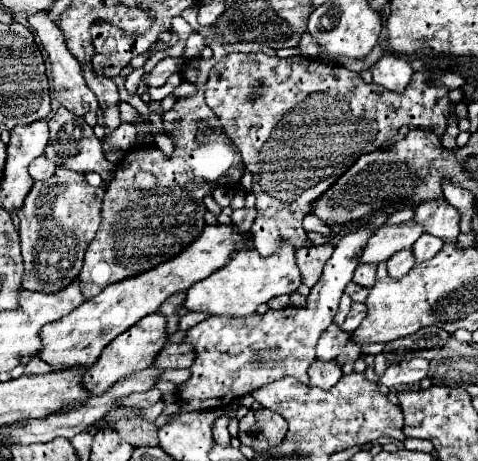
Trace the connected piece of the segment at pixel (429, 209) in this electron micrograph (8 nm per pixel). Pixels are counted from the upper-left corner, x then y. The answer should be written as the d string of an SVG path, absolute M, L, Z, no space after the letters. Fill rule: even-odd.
M439 199L439 201L431 201L431 203L421 203L415 209L413 221L423 225L423 229L429 235L455 241L460 233L461 213L455 211L455 207L451 207L447 199Z

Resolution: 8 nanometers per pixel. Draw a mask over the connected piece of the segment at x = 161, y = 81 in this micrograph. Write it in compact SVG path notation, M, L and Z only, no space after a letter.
M167 57L167 59L159 61L159 63L153 67L153 71L143 77L143 83L145 83L147 87L163 87L173 73L179 73L179 71L181 71L183 61L185 61L183 57Z

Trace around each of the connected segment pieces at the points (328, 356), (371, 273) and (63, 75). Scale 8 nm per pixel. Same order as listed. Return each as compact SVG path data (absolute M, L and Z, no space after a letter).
M335 323L329 325L329 329L323 331L323 335L319 337L317 343L317 359L319 361L331 361L339 355L339 351L345 347L345 343L349 341L349 333L341 331Z
M357 267L353 281L361 287L373 287L375 285L375 271L377 271L377 267Z
M39 11L27 17L29 25L33 31L37 31L49 59L51 59L51 71L53 71L53 91L55 91L55 99L59 101L61 107L69 109L75 115L85 115L87 111L99 111L99 103L95 99L95 95L91 95L91 89L87 87L87 83L83 83L83 73L81 73L81 63L69 53L63 33L61 29L47 17L47 11Z

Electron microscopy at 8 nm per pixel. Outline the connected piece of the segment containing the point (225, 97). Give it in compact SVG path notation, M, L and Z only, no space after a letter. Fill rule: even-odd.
M231 53L231 55L223 57L219 63L215 63L215 67L209 73L207 85L205 85L205 101L213 109L213 113L219 117L227 137L237 145L237 149L239 149L239 153L243 157L245 169L253 173L253 195L257 197L257 203L255 203L257 219L255 219L251 231L253 231L253 245L255 245L255 249L263 257L267 257L267 255L275 253L275 249L279 247L279 243L283 239L291 241L297 249L303 247L303 243L307 241L307 233L305 233L301 223L303 223L303 217L311 211L311 205L319 199L319 195L323 195L335 183L335 179L339 179L339 175L343 175L343 171L347 171L347 167L351 167L351 163L355 163L355 159L359 159L359 155L377 151L387 141L391 141L397 135L399 127L407 125L411 129L431 129L441 139L445 129L447 129L447 119L451 117L453 109L451 109L451 101L449 101L449 89L447 87L439 87L439 85L433 83L433 71L449 71L453 67L457 67L457 63L453 59L447 59L447 57L439 59L439 57L435 57L429 63L425 63L419 71L413 73L411 83L407 85L407 89L403 93L393 93L393 91L387 91L385 87L379 87L375 83L365 83L359 73L349 71L349 69L345 69L339 63L327 63L327 61L321 61L317 57L301 57L301 55L297 55L297 57L289 57L289 59L279 59L277 55L275 57L267 57L265 53Z

